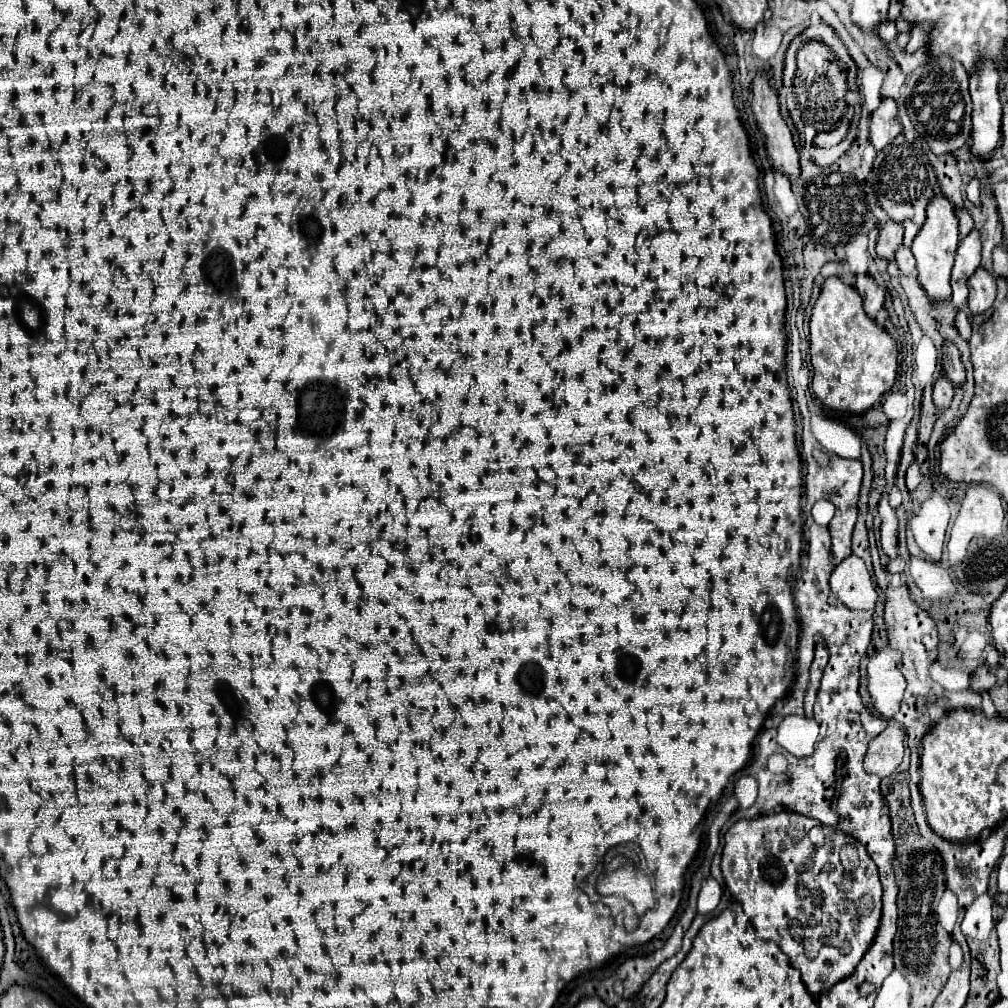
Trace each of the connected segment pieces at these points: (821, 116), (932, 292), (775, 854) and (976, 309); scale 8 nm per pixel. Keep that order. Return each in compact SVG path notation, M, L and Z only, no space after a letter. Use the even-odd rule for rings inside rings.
M808 41L806 45L802 45L798 51L798 69L794 75L794 95L802 111L802 121L812 125L818 133L832 131L838 125L842 113L846 111L846 91L846 73L842 73L836 65L834 51L820 41Z
M936 193L928 207L926 207L926 221L920 227L920 231L914 237L912 243L912 253L918 261L918 277L930 299L950 299L952 289L950 289L950 271L954 265L954 255L956 255L956 245L958 245L960 233L958 233L958 219L954 213L954 205L942 195Z
M792 811L742 819L726 831L724 841L722 875L728 891L750 917L756 935L764 941L776 943L782 949L782 959L794 967L794 971L798 971L798 979L804 981L808 993L816 997L818 1003L820 993L832 989L838 981L854 973L856 965L876 937L882 917L882 885L876 863L870 859L864 845L854 837ZM816 825L820 825L828 837L828 845L820 849L808 841L808 831Z
M978 267L970 275L968 289L970 289L970 295L968 295L970 313L978 315L982 311L988 311L990 305L994 303L994 297L996 297L996 281L994 281L994 277L984 267Z

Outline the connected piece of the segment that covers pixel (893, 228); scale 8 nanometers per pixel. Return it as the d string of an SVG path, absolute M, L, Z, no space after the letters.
M888 219L886 223L882 223L878 227L878 239L876 239L876 253L878 257L892 261L896 247L900 247L902 243L902 233L904 233L904 225L896 223L892 219Z

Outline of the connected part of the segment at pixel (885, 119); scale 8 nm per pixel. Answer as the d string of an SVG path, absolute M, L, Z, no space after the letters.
M884 97L880 107L872 113L870 121L870 143L874 149L884 149L896 135L900 135L902 125L898 119L898 105L894 99Z

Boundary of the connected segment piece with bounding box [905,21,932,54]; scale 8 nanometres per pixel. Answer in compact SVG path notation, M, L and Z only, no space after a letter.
M922 22L917 25L917 28L911 29L910 39L905 49L908 53L912 54L918 49L926 46L929 40L929 33L932 27L928 22Z

